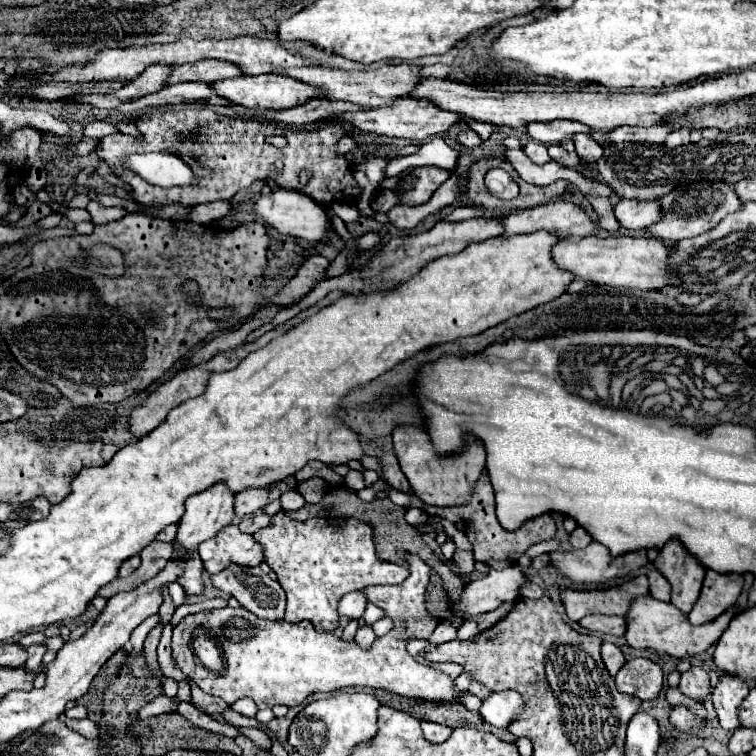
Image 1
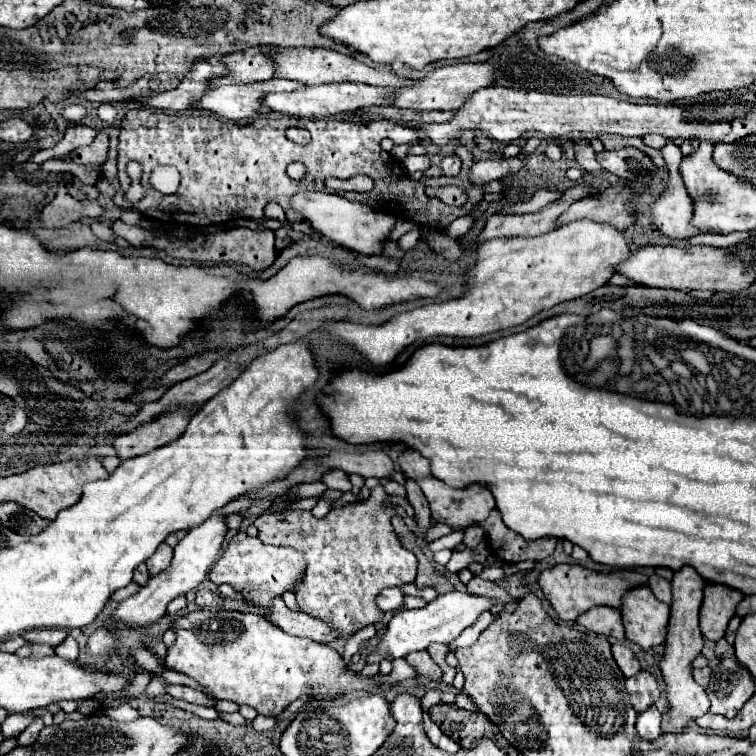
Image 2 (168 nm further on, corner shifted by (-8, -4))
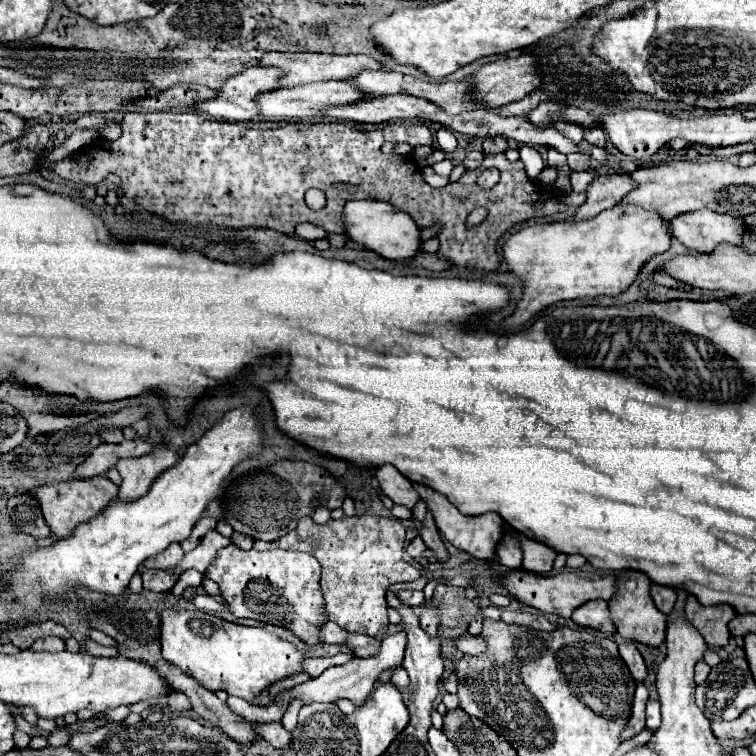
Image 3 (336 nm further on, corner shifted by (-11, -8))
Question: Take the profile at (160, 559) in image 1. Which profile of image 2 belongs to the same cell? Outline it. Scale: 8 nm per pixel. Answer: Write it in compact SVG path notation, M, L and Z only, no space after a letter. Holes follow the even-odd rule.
M161 543L161 547L145 563L147 563L149 573L157 575L157 573L161 573L161 571L165 571L169 567L171 559L173 559L173 549L167 543Z

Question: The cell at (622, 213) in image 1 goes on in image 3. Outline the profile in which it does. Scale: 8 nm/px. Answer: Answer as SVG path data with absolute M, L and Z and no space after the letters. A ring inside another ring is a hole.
M710 209L682 213L670 221L674 239L692 253L710 253L720 243L740 243L746 231L744 221L732 215L720 215Z

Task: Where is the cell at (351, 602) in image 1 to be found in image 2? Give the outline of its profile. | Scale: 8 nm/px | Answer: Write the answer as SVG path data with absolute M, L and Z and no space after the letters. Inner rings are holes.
M399 587L383 589L383 591L379 593L379 597L377 597L377 607L379 607L381 611L385 611L385 613L397 611L397 609L403 607L403 599L405 599L405 595L401 593Z

